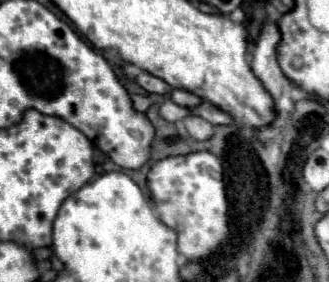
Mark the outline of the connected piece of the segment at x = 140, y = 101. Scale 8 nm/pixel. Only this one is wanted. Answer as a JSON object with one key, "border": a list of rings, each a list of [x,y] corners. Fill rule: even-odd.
{"border":[[[135,94],[135,96],[133,96],[133,108],[135,108],[137,112],[145,114],[151,104],[161,102],[161,100],[163,100],[163,96],[155,96],[155,94],[151,94],[151,96],[139,96],[139,94]]]}

